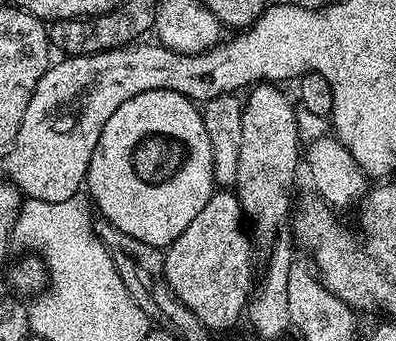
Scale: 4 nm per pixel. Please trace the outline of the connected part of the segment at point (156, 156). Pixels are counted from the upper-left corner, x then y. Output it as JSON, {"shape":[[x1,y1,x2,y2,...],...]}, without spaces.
{"shape":[[162,88,127,98,127,102,107,118,107,126,103,126,103,134,99,134,84,187,87,192,89,188,92,207,101,211,100,219,123,230,123,234,131,234,131,238,139,238,139,242,147,242,147,246,168,248,191,226,195,214,207,206,215,191,211,139,204,126,202,109,188,96]]}

